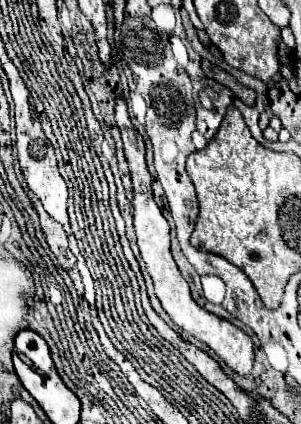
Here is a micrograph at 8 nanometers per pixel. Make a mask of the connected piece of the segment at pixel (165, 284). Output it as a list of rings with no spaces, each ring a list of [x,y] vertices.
[[[123,96],[115,98],[115,120],[117,120],[117,128],[121,132],[123,138],[123,148],[125,148],[125,156],[129,162],[129,170],[131,170],[131,178],[133,178],[133,224],[135,224],[135,232],[137,232],[137,244],[141,250],[141,258],[147,264],[147,272],[153,278],[155,284],[155,294],[163,306],[163,310],[169,314],[169,318],[187,334],[195,336],[197,340],[205,342],[231,370],[235,370],[241,376],[247,376],[253,368],[253,342],[251,338],[237,326],[233,326],[231,322],[203,310],[189,292],[189,286],[185,282],[185,278],[181,276],[173,256],[171,256],[171,242],[169,242],[169,224],[163,218],[159,206],[153,200],[153,190],[151,190],[151,176],[145,164],[145,142],[141,138],[141,134],[135,130],[135,126],[129,120],[127,114],[127,102]]]

